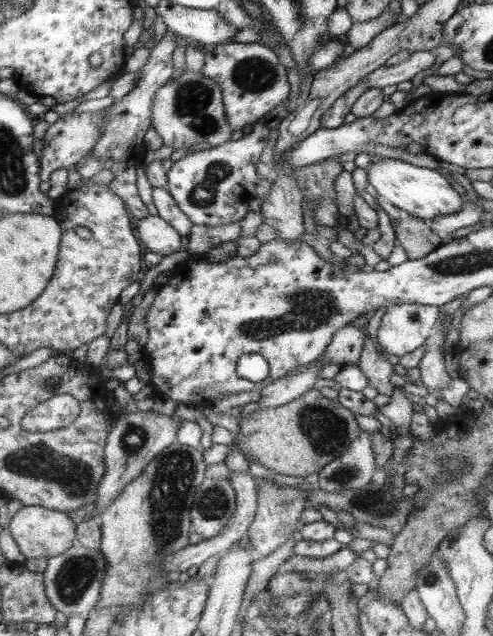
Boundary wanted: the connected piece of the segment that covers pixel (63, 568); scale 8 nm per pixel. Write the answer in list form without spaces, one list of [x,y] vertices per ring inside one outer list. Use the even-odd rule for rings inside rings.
[[[76,544],[65,553],[48,559],[47,566],[42,572],[47,598],[55,610],[64,613],[67,618],[77,615],[87,620],[91,610],[97,609],[96,604],[100,597],[100,586],[105,571],[106,560],[100,549],[89,550]]]

